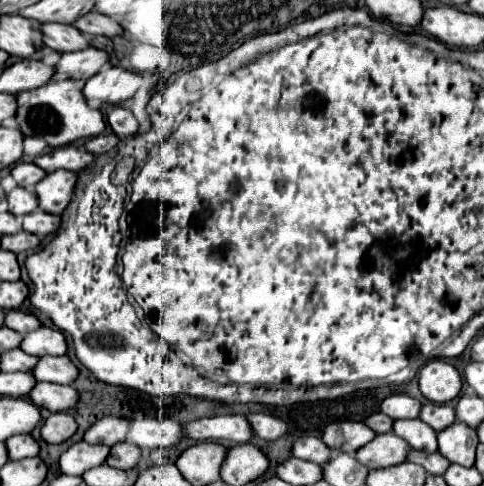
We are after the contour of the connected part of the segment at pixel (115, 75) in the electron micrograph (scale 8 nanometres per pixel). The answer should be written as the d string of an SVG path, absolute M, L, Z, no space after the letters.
M105 66L97 76L87 80L83 94L89 106L99 108L101 104L121 104L133 98L141 84L141 74L117 66Z

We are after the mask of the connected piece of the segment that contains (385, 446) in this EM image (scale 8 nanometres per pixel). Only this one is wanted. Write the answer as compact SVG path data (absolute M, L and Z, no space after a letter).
M389 432L389 434L377 434L375 440L363 446L355 456L369 470L381 470L405 462L407 452L409 444L403 438Z

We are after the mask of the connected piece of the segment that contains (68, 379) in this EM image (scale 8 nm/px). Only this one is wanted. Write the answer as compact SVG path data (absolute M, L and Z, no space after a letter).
M43 356L33 370L39 382L73 384L79 376L79 368L69 360L69 356Z

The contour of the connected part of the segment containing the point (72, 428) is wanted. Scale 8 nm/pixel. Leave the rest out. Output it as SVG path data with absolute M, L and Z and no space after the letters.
M59 412L59 414L51 414L43 428L41 428L41 438L47 444L61 444L65 440L69 440L73 434L77 432L77 422L69 412Z

